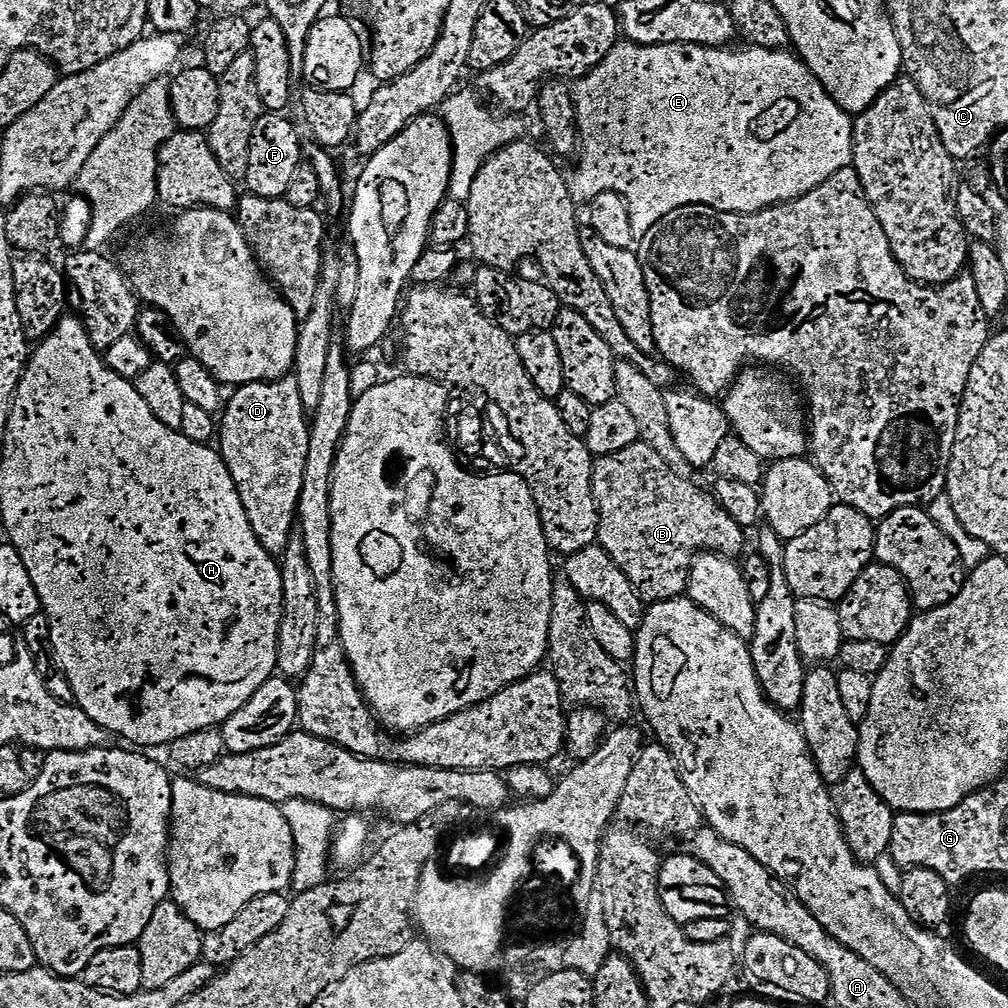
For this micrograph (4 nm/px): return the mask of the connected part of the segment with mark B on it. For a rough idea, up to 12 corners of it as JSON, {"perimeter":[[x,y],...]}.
{"perimeter":[[642,442],[592,465],[599,547],[645,605],[742,530]]}

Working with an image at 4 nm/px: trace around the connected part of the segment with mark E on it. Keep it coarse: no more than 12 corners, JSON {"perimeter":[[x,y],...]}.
{"perimeter":[[618,42],[571,89],[573,201],[633,241],[852,162],[788,50]]}

